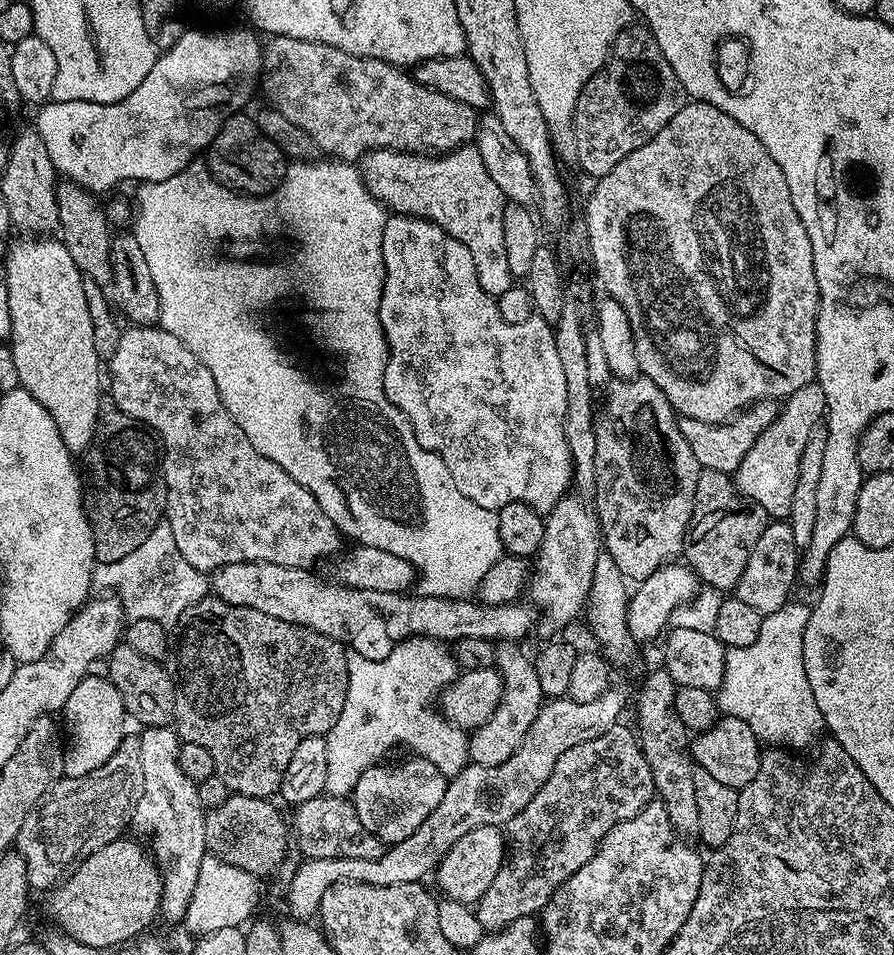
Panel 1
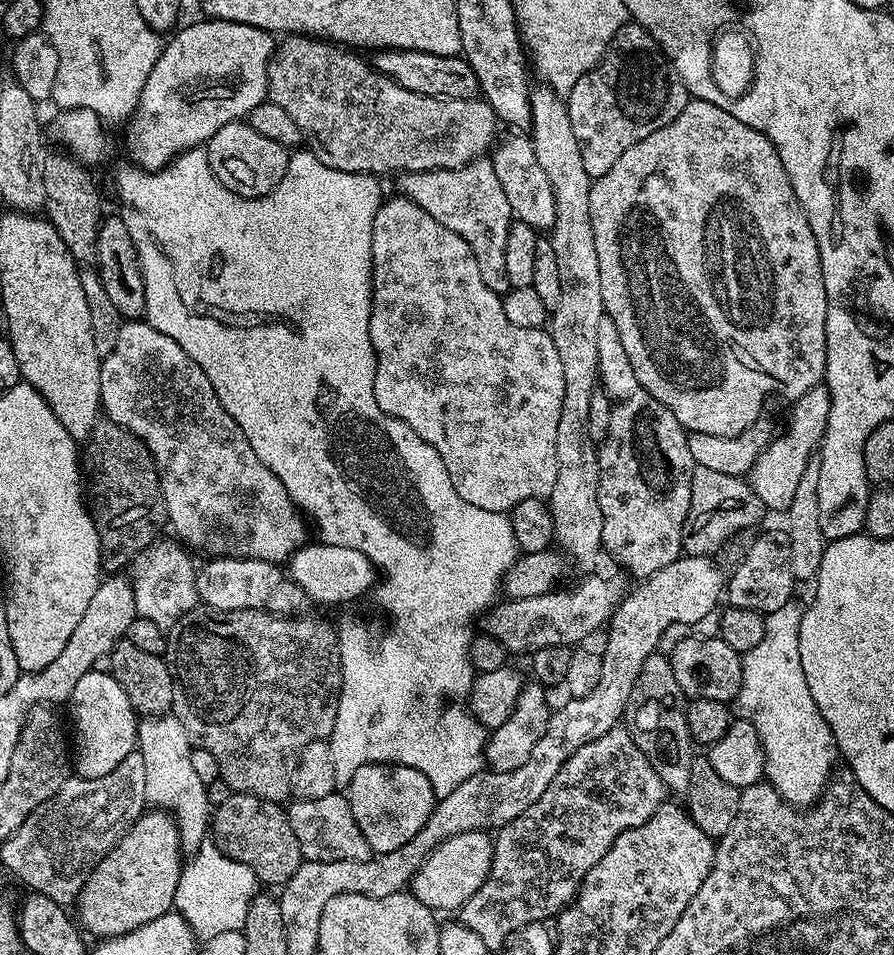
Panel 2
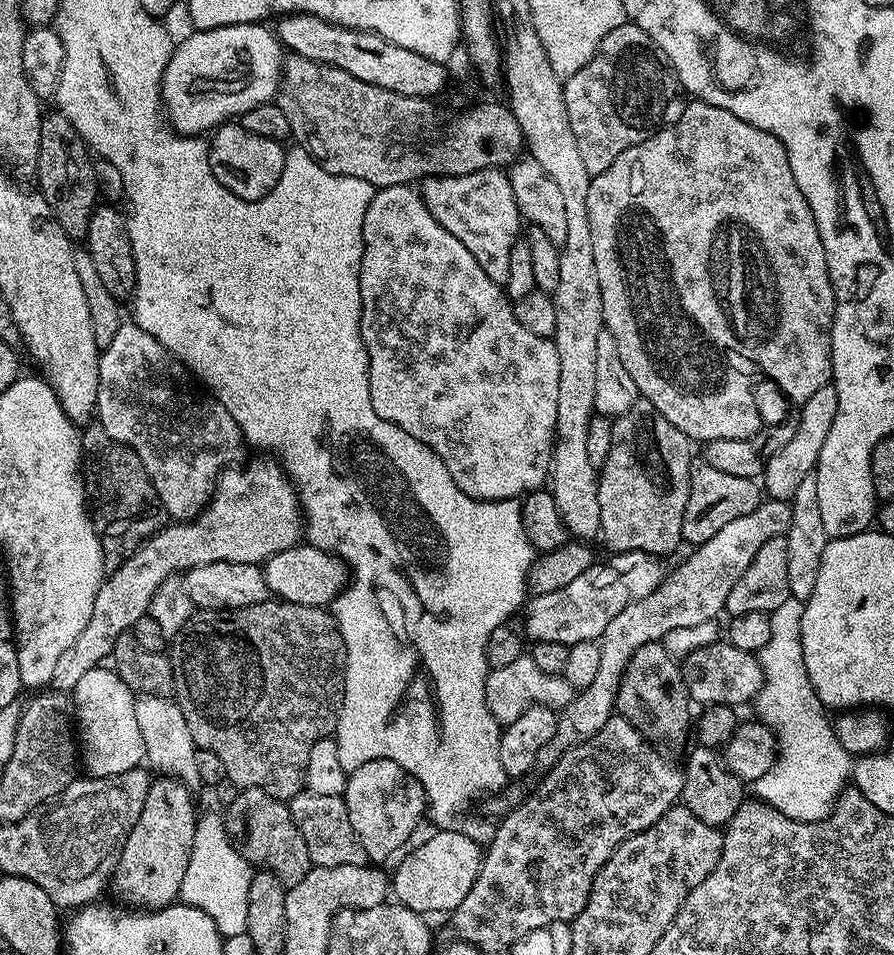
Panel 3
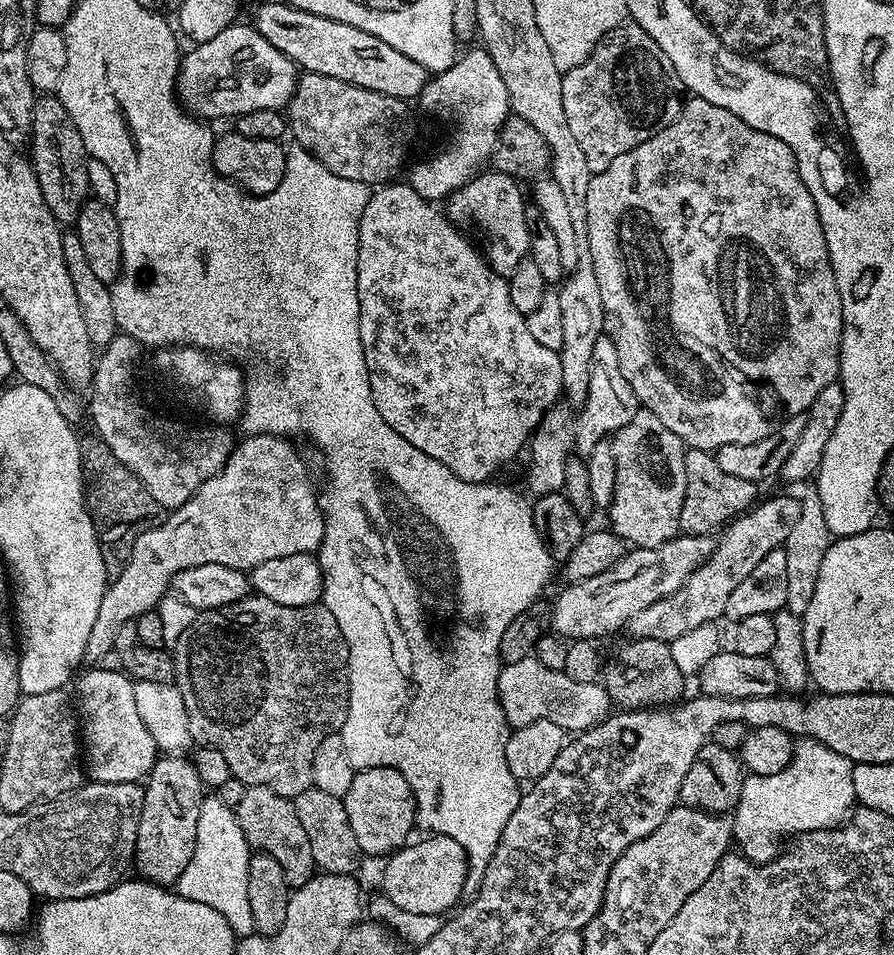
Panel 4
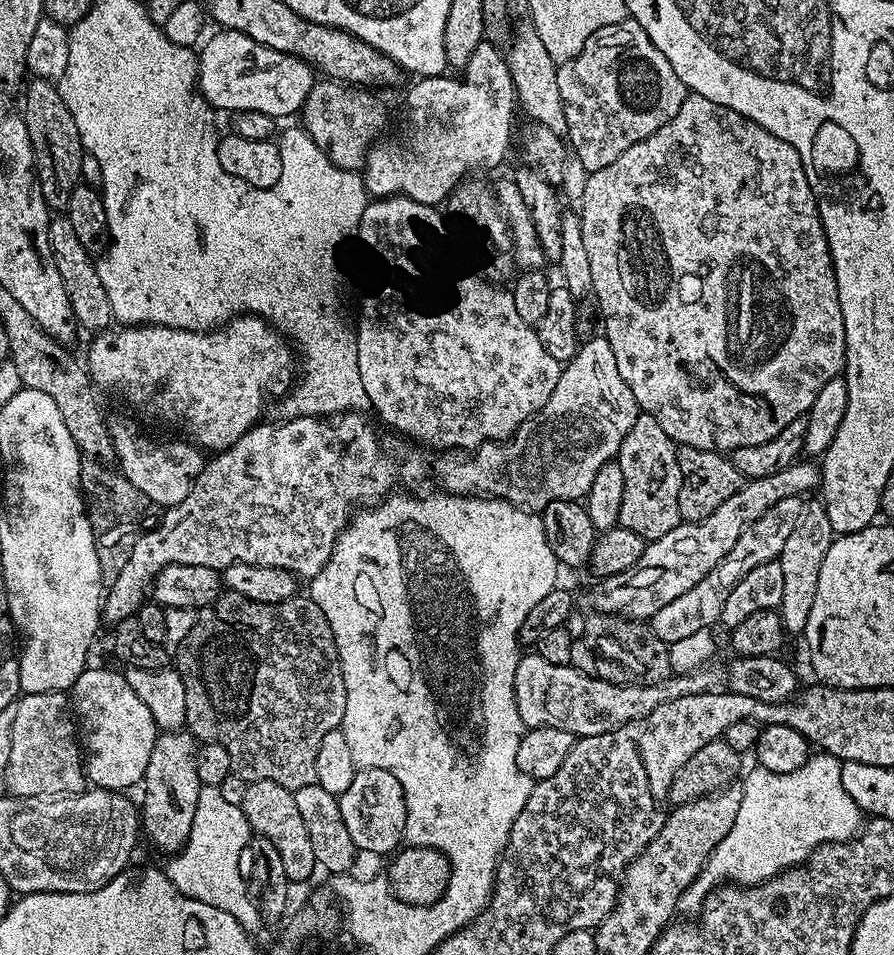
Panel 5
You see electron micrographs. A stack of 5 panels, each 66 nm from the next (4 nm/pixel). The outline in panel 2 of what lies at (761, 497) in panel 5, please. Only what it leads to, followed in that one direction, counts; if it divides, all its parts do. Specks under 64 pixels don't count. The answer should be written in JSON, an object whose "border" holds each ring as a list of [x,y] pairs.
{"border":[[[588,576],[581,584],[560,591],[538,594],[538,598],[505,599],[493,604],[482,617],[483,631],[498,638],[512,654],[531,654],[542,650],[542,646],[580,646],[587,641],[584,640],[587,636],[607,625],[622,599],[619,582],[603,580],[600,576]]]}

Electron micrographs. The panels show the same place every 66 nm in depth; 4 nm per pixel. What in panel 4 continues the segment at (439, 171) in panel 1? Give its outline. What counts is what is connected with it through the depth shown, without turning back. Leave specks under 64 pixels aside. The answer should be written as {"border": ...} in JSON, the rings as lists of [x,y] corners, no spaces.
{"border":[[[484,170],[466,181],[456,192],[447,197],[446,215],[453,224],[477,224],[488,235],[488,265],[500,276],[512,276],[518,262],[529,259],[530,230],[526,226],[526,196],[520,193],[521,185],[515,176],[495,170]]]}

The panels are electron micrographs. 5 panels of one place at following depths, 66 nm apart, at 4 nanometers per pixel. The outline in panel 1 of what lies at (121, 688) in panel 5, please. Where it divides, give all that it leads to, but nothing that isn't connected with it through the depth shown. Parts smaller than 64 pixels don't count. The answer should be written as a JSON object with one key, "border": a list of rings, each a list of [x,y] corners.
{"border":[[[89,674],[84,677],[82,682],[78,682],[78,686],[74,686],[73,692],[70,693],[70,698],[66,698],[62,709],[62,717],[64,716],[62,728],[66,733],[64,776],[69,776],[70,778],[82,778],[86,774],[98,770],[98,766],[110,762],[110,754],[114,754],[114,750],[118,750],[118,746],[123,742],[126,735],[126,729],[124,729],[126,713],[124,711],[124,703],[122,702],[122,694],[118,694],[118,690],[111,680],[103,675],[100,675],[101,677],[96,675]]]}

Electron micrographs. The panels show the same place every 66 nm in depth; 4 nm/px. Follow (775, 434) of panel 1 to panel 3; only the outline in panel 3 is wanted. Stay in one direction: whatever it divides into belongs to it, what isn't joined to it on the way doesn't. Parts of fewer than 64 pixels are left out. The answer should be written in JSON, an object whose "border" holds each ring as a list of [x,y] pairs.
{"border":[[[832,383],[822,386],[799,409],[800,420],[795,421],[796,433],[786,446],[782,446],[773,456],[767,457],[762,477],[762,488],[773,500],[791,501],[798,490],[802,478],[813,475],[816,471],[818,454],[822,454],[822,446],[830,435],[830,425],[834,422],[834,414],[838,414],[838,390]]]}

